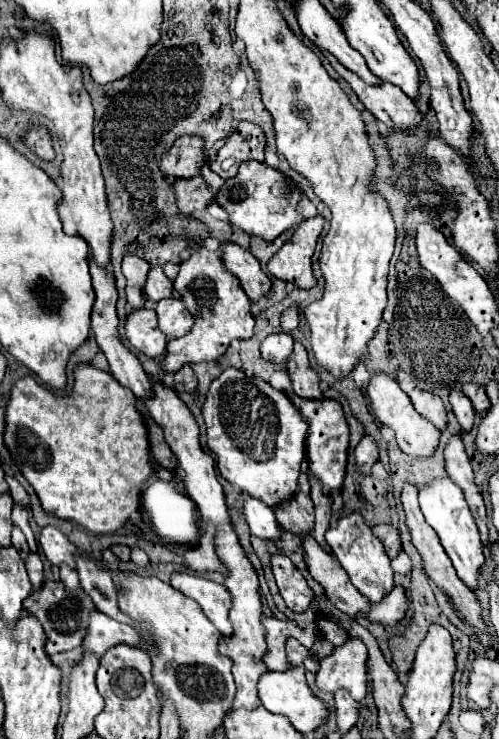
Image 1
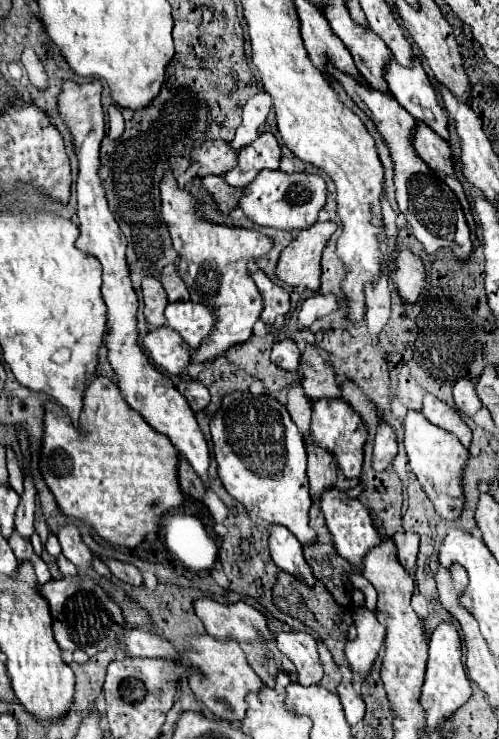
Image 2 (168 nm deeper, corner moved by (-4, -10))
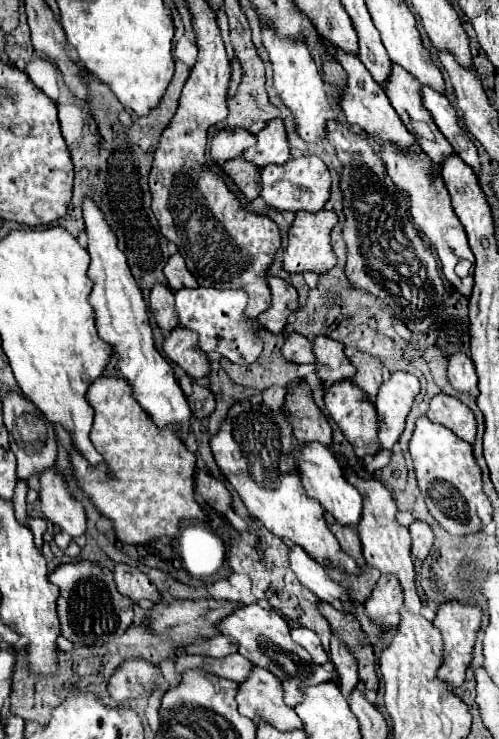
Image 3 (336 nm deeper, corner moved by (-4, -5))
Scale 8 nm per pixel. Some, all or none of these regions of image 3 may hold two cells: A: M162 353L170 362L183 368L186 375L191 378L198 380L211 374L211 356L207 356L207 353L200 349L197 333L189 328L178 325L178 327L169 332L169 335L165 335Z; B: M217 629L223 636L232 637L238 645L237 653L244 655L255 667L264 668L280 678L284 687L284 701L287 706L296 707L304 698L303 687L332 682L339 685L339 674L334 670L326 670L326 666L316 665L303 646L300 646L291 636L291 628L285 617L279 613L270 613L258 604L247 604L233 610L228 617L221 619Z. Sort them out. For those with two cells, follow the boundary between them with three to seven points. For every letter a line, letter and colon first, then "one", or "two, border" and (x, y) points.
A: one
B: one

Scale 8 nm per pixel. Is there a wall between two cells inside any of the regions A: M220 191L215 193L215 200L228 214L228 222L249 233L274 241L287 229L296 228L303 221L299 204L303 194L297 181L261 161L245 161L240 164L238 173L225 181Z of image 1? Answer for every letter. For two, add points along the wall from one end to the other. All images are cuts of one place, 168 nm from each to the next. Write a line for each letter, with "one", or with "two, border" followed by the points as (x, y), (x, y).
A: one

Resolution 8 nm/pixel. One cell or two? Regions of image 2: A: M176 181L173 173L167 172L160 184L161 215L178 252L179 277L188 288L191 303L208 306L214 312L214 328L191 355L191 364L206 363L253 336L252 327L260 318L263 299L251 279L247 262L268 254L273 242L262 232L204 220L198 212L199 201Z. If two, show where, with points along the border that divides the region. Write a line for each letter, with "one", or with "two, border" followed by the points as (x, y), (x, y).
A: one

